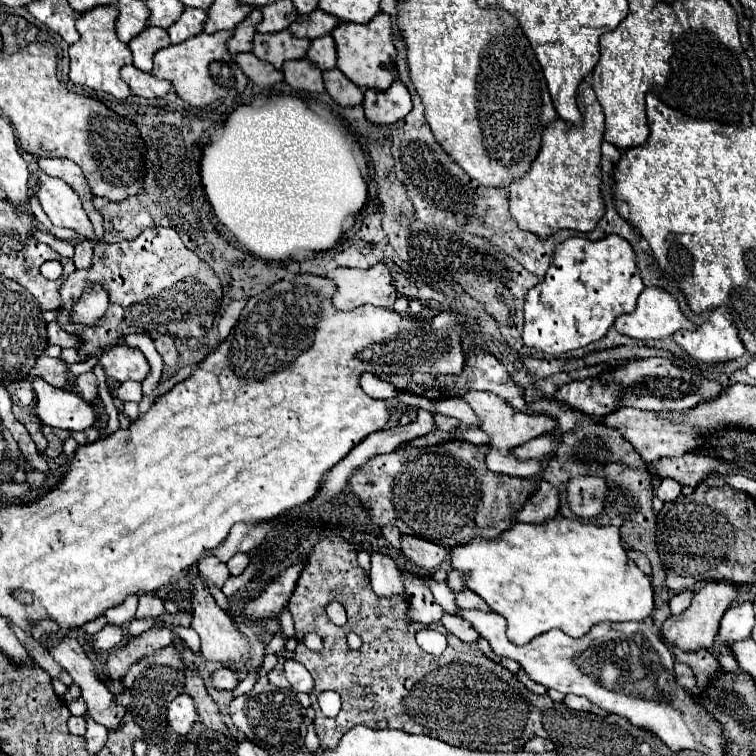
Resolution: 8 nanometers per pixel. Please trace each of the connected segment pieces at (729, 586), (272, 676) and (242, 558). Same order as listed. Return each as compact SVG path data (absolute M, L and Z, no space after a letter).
M730 579L708 583L706 587L702 587L700 591L694 593L694 599L684 613L666 619L666 623L662 625L662 639L670 645L682 647L684 651L712 649L712 645L716 641L716 629L718 629L720 617L736 599L738 599L738 585L732 583Z
M276 665L272 671L268 671L268 679L270 679L276 687L280 687L280 689L288 689L288 687L290 687L288 679L284 677L284 669L282 669L282 665Z
M237 553L227 563L231 575L238 576L244 572L250 562L247 553Z

